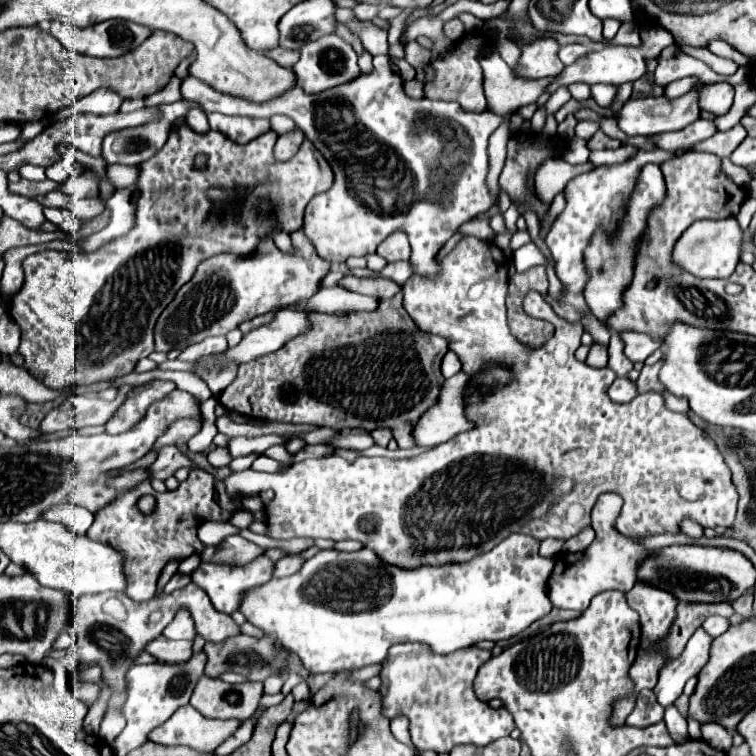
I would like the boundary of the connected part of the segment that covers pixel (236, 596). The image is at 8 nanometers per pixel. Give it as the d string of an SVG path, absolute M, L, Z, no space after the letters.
M259 556L259 558L255 558L255 560L251 560L249 564L243 564L243 566L239 566L239 564L201 562L199 568L191 574L191 578L199 588L203 588L209 594L216 610L230 615L235 610L239 610L245 592L249 592L249 590L253 590L253 588L257 588L257 586L271 580L271 572L273 572L273 562L267 556Z

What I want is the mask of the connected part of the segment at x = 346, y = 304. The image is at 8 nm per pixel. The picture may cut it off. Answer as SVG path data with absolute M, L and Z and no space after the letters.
M341 286L321 288L317 296L299 302L295 308L305 312L323 312L323 314L337 314L337 312L359 312L359 310L373 310L377 300L371 296L363 296L357 292L349 292Z

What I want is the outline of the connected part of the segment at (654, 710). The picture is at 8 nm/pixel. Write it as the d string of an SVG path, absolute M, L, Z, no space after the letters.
M645 690L645 692L639 694L637 706L629 714L625 724L637 726L637 728L647 728L647 726L651 726L655 722L661 722L661 720L663 720L663 708L657 704L657 700L653 696L653 690Z

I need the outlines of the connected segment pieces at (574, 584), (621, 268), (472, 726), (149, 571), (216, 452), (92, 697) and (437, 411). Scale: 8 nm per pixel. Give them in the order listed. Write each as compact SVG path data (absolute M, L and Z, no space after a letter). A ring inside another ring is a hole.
M601 494L595 508L593 508L593 524L595 524L595 534L597 538L593 540L593 544L589 548L585 548L583 552L577 552L577 554L559 554L555 558L555 568L549 576L549 600L553 602L553 606L557 608L565 608L565 610L577 610L582 613L583 610L587 610L589 602L593 596L597 596L599 592L605 592L605 590L619 590L619 592L629 592L633 586L635 586L635 568L637 564L641 562L641 558L645 556L645 550L643 546L635 544L633 538L627 538L623 534L617 534L615 528L613 528L613 522L619 514L619 508L621 508L621 496L619 494Z
M647 164L642 168L635 186L635 192L633 192L633 196L631 196L631 200L627 204L625 224L621 226L621 232L617 232L617 240L611 242L609 236L601 234L601 230L599 230L597 236L593 236L589 248L585 250L585 262L589 264L589 270L593 272L591 280L589 280L587 288L585 288L585 300L587 300L589 308L591 308L591 312L595 314L595 318L605 326L607 326L607 320L623 304L625 288L629 288L629 280L633 280L637 248L639 248L641 236L645 234L649 212L653 208L657 208L657 204L661 204L661 200L665 200L665 180L660 166Z
M397 644L389 650L383 662L381 678L385 682L381 696L385 702L385 716L395 718L399 712L409 718L411 740L419 750L451 752L459 744L485 746L497 738L509 736L515 728L509 712L493 710L473 692L473 680L479 666L489 660L489 650L465 648L447 656L429 654L421 644Z
M193 468L189 478L181 482L181 486L173 492L155 492L151 480L143 480L143 484L121 490L113 502L101 508L95 514L95 522L91 524L87 536L97 542L105 542L119 552L125 552L125 574L129 576L127 596L133 600L151 600L157 594L157 578L163 566L177 558L183 560L191 554L199 554L203 544L197 538L197 522L199 520L229 520L231 512L223 510L215 498L215 478L199 468ZM143 494L153 494L157 506L153 514L143 514L137 508L137 500Z
M213 448L209 454L207 454L207 460L211 466L215 468L221 468L221 466L227 466L231 462L231 454L227 448Z
M77 680L77 682L73 684L73 694L75 694L75 698L79 698L79 700L83 700L85 704L91 706L91 704L97 700L97 696L99 696L99 684Z
M463 372L445 380L437 404L433 404L413 428L413 438L417 446L437 446L473 428L473 424L463 414L465 386L467 376Z

